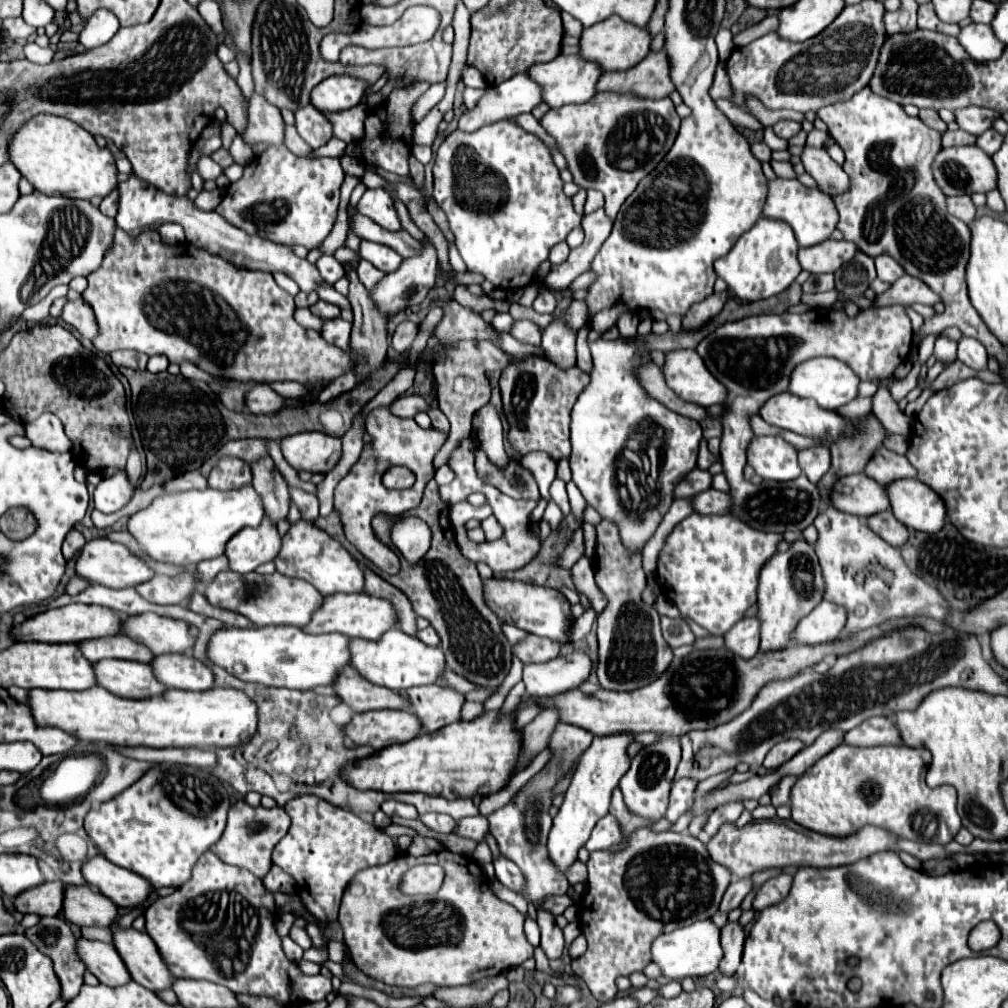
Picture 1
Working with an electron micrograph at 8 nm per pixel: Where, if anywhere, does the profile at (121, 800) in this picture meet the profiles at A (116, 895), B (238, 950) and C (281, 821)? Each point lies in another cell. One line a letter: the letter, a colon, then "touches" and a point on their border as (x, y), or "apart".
A: touches (128, 870)
B: touches (193, 868)
C: touches (224, 828)

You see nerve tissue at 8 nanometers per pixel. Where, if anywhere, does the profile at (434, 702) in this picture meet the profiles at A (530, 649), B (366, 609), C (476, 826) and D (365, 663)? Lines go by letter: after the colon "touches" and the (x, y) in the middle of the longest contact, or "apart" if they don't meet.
A: apart
B: apart
C: apart
D: touches (424, 684)

